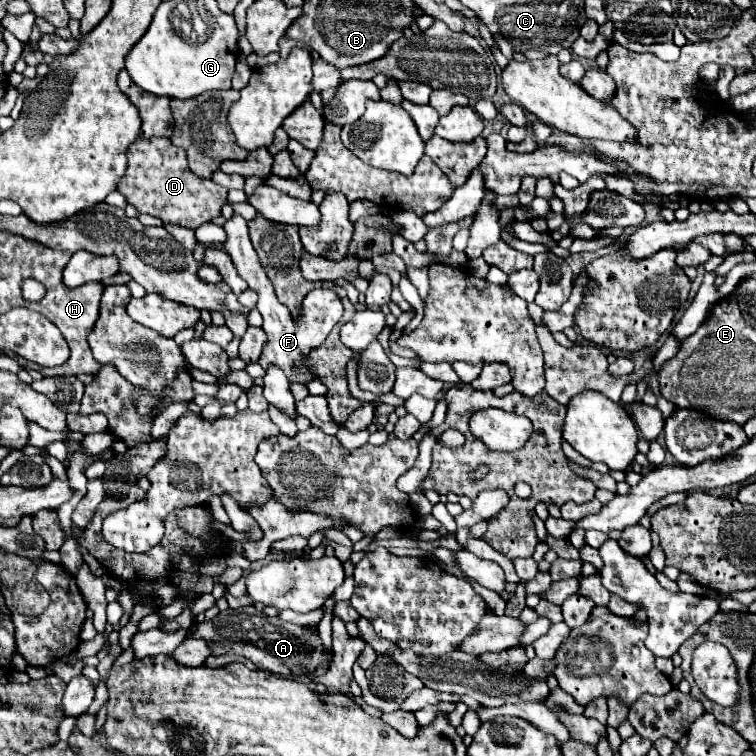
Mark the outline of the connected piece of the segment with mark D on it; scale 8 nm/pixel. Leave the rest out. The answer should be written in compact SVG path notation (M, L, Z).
M137 139L129 145L127 159L127 173L119 179L117 191L139 213L147 213L159 217L163 223L177 223L187 229L197 229L221 215L221 207L227 203L227 189L211 179L201 179L191 173L185 151L175 147L169 139Z

